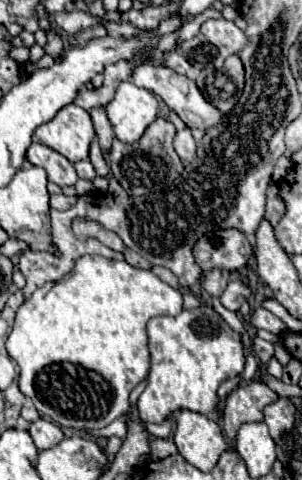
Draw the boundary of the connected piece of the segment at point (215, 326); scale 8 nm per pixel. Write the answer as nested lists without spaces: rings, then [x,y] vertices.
[[[202,304],[196,310],[182,310],[178,316],[152,318],[146,334],[150,374],[138,398],[138,412],[144,422],[160,424],[182,408],[210,414],[218,408],[218,384],[244,370],[246,358],[238,334],[210,306]]]

